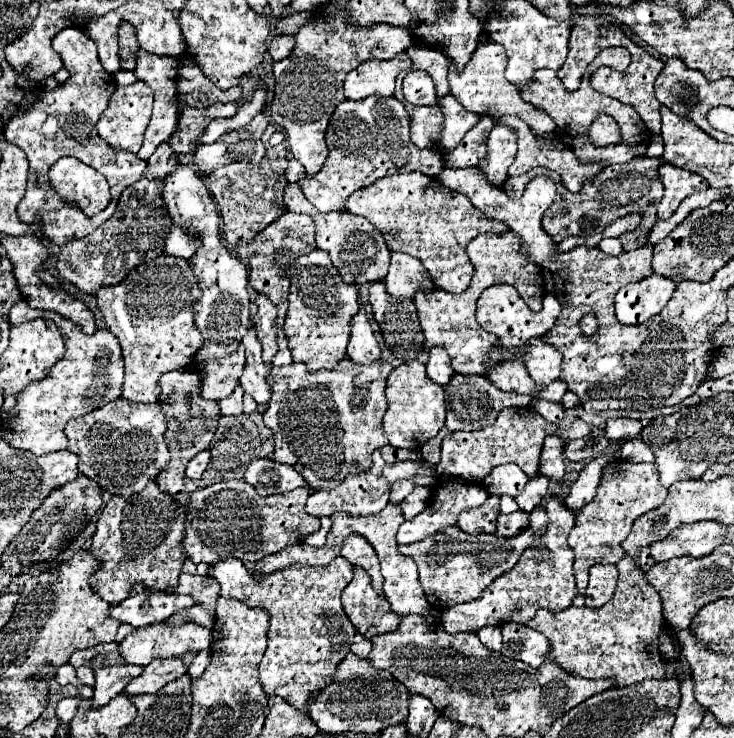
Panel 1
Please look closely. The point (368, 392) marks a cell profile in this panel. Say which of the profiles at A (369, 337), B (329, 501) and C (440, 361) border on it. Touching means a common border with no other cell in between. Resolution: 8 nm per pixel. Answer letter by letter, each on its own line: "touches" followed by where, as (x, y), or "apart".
A: touches (361, 363)
B: touches (348, 474)
C: apart

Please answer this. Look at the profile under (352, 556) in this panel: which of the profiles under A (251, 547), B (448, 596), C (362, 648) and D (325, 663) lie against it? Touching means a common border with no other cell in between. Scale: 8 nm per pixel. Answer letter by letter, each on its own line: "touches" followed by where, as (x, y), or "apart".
A: apart
B: apart
C: apart
D: touches (347, 560)

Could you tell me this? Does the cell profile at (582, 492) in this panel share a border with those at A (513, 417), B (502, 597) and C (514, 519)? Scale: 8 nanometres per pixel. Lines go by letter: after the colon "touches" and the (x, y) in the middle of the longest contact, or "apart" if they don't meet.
A: apart
B: touches (569, 507)
C: apart

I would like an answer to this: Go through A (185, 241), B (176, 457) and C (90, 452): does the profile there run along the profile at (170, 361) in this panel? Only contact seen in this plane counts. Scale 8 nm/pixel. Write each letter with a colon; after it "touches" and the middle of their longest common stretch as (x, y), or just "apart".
A: touches (176, 256)
B: touches (165, 372)
C: touches (138, 401)

